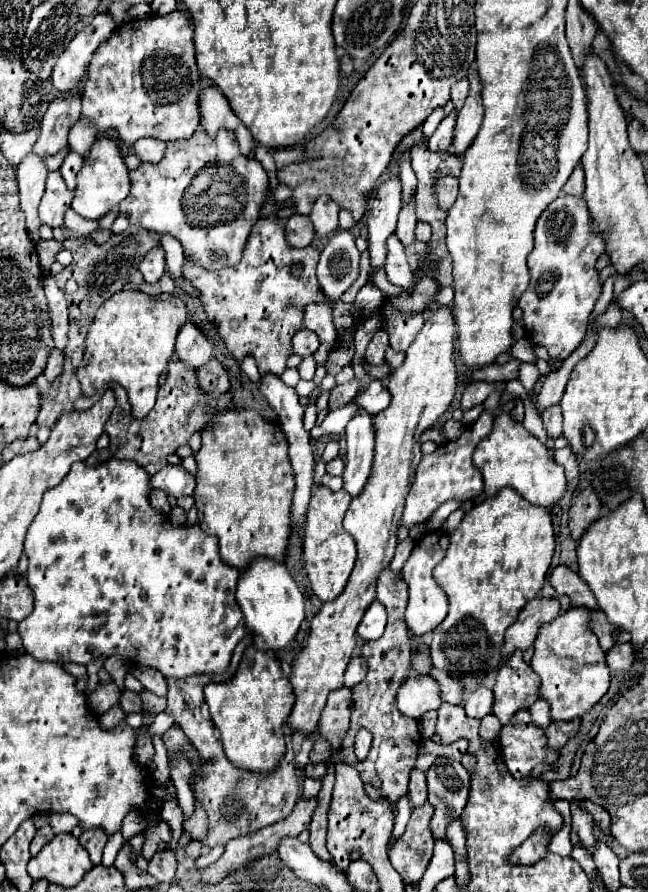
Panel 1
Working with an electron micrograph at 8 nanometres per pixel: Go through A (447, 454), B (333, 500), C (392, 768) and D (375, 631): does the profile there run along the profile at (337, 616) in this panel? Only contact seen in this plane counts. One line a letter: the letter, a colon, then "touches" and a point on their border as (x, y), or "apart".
A: touches (409, 490)
B: touches (356, 552)
C: touches (376, 581)
D: touches (362, 617)

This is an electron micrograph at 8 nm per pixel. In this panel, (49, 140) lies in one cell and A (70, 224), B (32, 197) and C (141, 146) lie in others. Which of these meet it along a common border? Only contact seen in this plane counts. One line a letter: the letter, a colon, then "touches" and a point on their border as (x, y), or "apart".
A: apart
B: touches (37, 155)
C: apart

